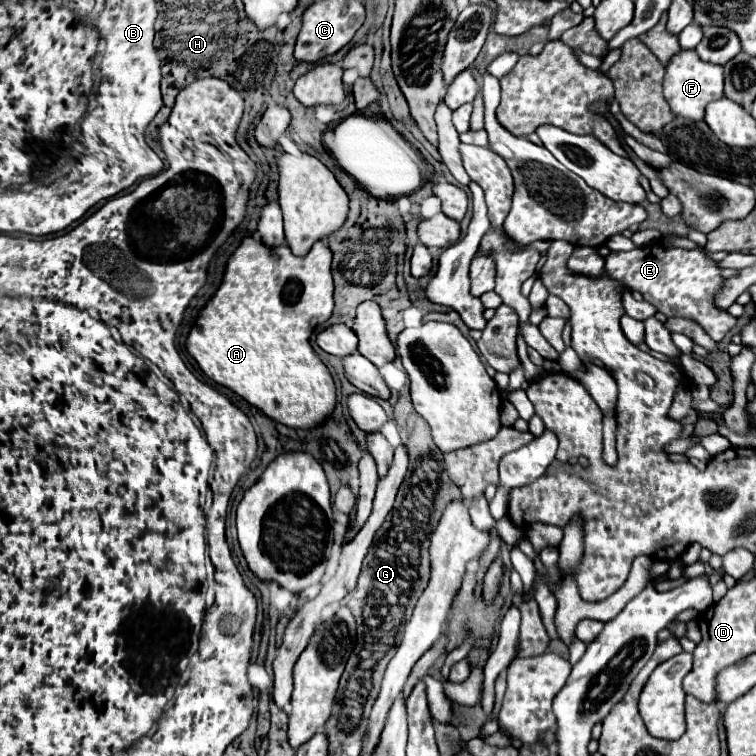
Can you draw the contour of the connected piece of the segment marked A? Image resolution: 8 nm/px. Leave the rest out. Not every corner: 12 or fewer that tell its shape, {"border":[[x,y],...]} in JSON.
{"border":[[246,237],[186,341],[272,421],[318,427],[332,253]]}

